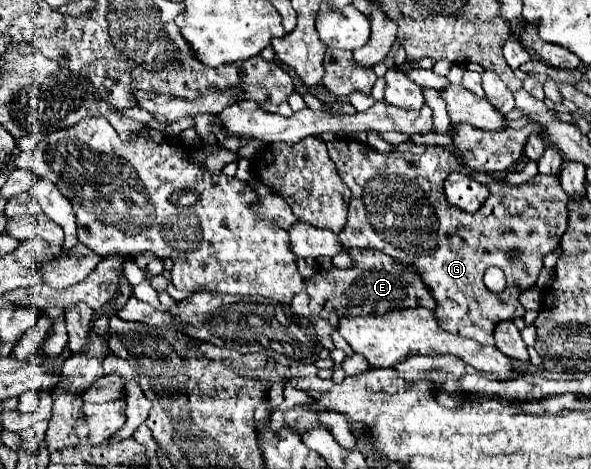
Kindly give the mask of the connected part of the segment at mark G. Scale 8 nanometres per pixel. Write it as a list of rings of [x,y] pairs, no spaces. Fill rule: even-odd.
[[[339,137],[327,143],[327,153],[353,193],[347,225],[339,233],[341,243],[347,249],[385,251],[385,255],[399,263],[411,265],[431,291],[437,303],[433,315],[445,331],[477,339],[481,345],[495,345],[495,325],[525,315],[519,295],[535,285],[543,265],[511,265],[511,253],[501,251],[501,239],[495,239],[495,229],[467,231],[471,229],[467,223],[475,223],[479,215],[451,205],[443,191],[447,175],[457,171],[459,163],[459,157],[451,149],[415,145],[415,151],[411,151],[411,167],[415,167],[415,177],[421,177],[417,185],[419,195],[409,195],[409,141],[399,143],[389,153],[379,153],[365,143]],[[487,267],[499,267],[505,273],[507,289],[503,293],[493,293],[485,287],[483,275]]]

